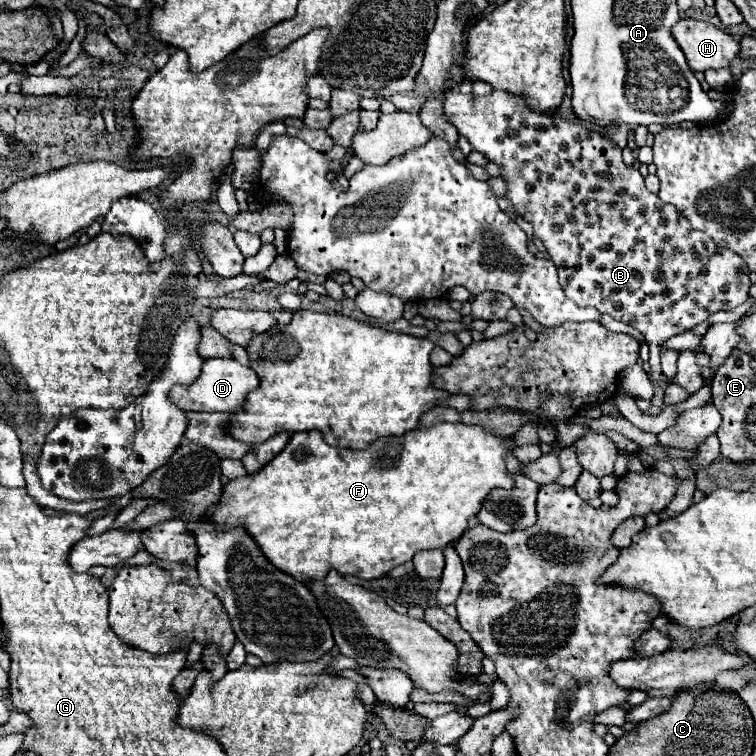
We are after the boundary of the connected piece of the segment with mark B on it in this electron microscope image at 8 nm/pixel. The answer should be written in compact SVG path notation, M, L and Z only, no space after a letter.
M450 89L448 93L444 93L442 97L442 105L444 105L444 119L448 123L452 123L460 135L464 135L472 147L484 155L488 155L488 159L496 165L500 165L502 169L502 177L506 179L508 183L508 193L506 197L512 201L512 205L516 207L516 211L532 223L534 227L534 235L542 239L550 259L554 261L556 269L558 269L558 277L560 277L560 285L564 289L564 293L576 301L580 307L596 307L600 313L606 313L626 325L632 325L636 327L644 337L646 337L646 343L650 345L650 377L660 385L660 387L668 387L668 383L662 379L660 375L660 345L662 341L678 335L678 333L684 333L688 329L692 329L694 325L706 321L712 313L716 311L730 311L738 305L742 305L746 299L748 299L748 287L750 287L750 279L748 279L748 267L744 263L744 259L740 259L740 255L728 251L726 247L718 247L708 235L704 235L702 231L692 231L690 223L674 209L670 207L668 203L662 203L658 195L650 193L644 185L644 177L634 169L634 167L628 167L624 165L622 161L622 151L618 147L612 147L608 143L608 139L604 139L604 135L600 135L598 131L592 131L592 129L586 129L582 125L576 125L576 123L568 123L568 121L560 121L560 119L554 119L550 113L536 113L532 111L524 99L518 99L518 95L510 95L506 91L494 91L490 97L484 97L484 99L478 99L474 95L462 95L460 91L454 91Z

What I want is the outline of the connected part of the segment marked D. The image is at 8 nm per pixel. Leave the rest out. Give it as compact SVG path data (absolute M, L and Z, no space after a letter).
M212 357L202 363L200 375L192 385L176 385L168 393L168 397L180 407L182 411L226 411L232 413L236 409L242 409L246 393L258 387L258 375L250 367L240 365L234 359L222 359Z

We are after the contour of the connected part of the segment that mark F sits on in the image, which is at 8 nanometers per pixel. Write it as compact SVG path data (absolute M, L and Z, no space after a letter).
M440 423L440 425L428 427L428 429L426 427L412 429L402 437L382 437L382 439L374 441L372 447L362 449L362 451L332 447L322 439L320 431L294 433L290 437L290 443L282 449L282 453L276 459L272 459L270 463L266 463L258 473L228 481L222 487L220 503L216 503L216 507L212 509L208 519L218 527L218 531L228 531L232 527L244 527L244 531L248 531L248 535L252 535L252 539L256 541L256 545L264 553L264 557L274 567L284 571L286 575L292 575L292 579L296 579L296 581L302 581L302 583L320 581L320 579L324 579L324 575L328 575L330 569L338 571L340 575L356 575L360 579L380 579L394 567L410 561L418 551L442 549L448 543L456 541L468 529L468 519L480 511L480 501L494 487L510 489L514 485L512 477L508 475L506 465L504 465L504 455L512 453L514 447L508 447L506 443L508 443L508 439L500 439L500 437L484 431L482 427L472 427L472 425L462 425L462 423Z

